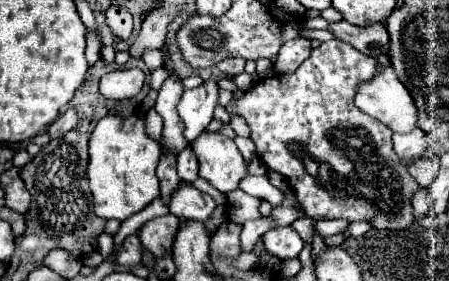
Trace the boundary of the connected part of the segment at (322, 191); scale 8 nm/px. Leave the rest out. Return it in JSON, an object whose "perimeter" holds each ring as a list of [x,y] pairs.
{"perimeter":[[[342,40],[322,42],[294,74],[276,74],[258,80],[240,98],[232,96],[226,106],[228,114],[242,116],[250,126],[250,138],[256,144],[258,158],[274,172],[284,174],[296,192],[306,216],[312,218],[346,218],[350,222],[368,220],[374,228],[400,230],[414,222],[410,198],[418,190],[418,182],[408,174],[392,150],[392,130],[364,114],[354,106],[354,94],[360,82],[374,76],[376,58],[364,56]]]}

